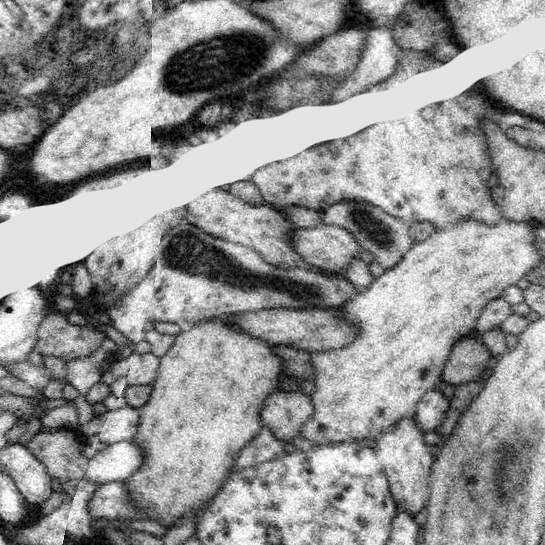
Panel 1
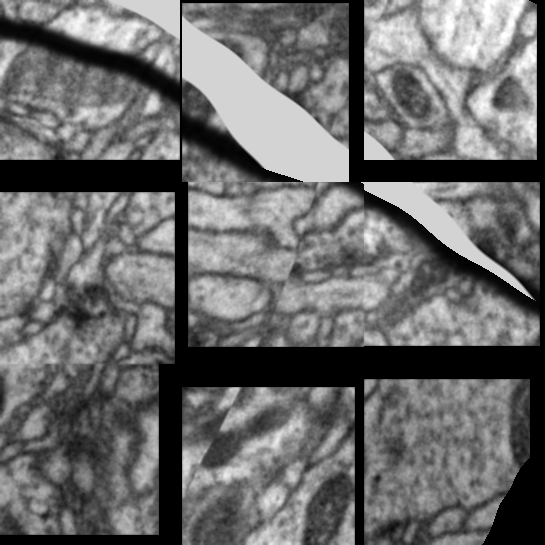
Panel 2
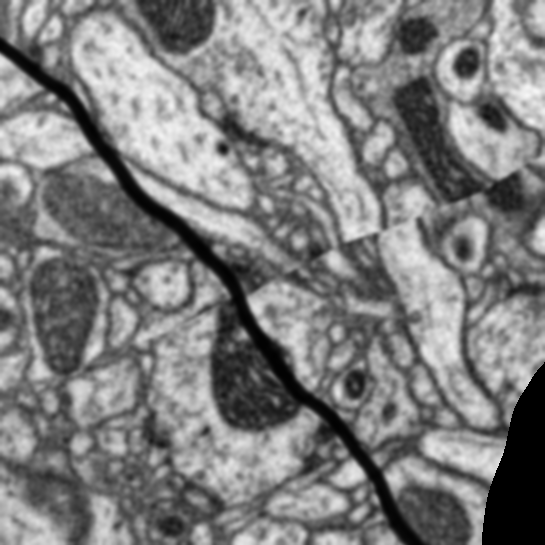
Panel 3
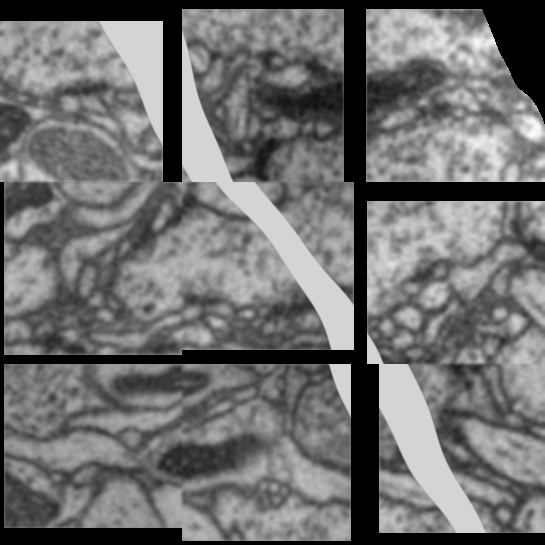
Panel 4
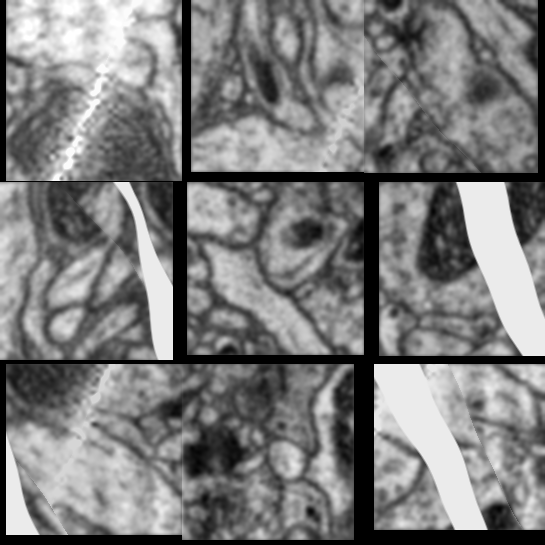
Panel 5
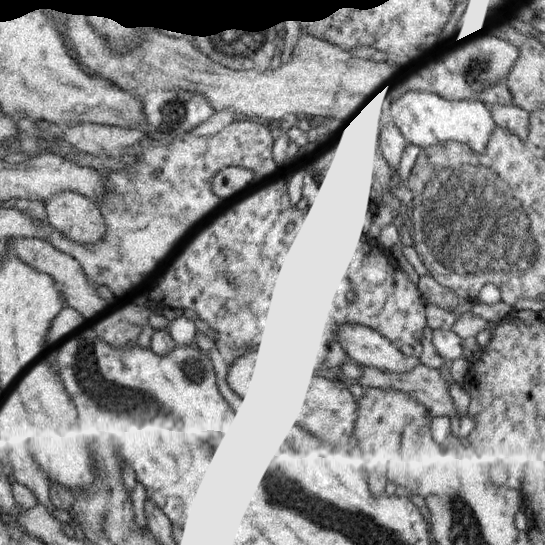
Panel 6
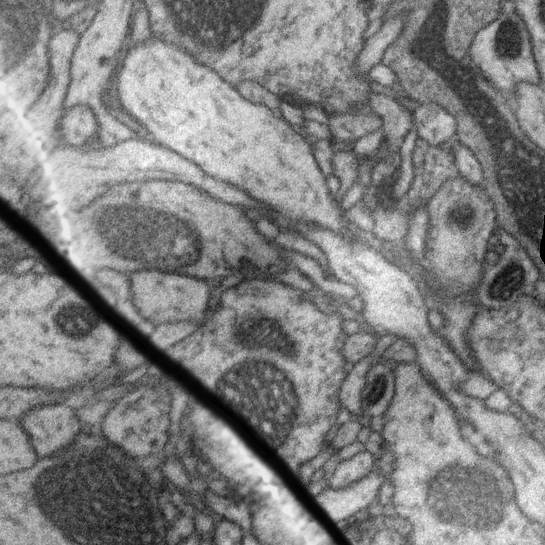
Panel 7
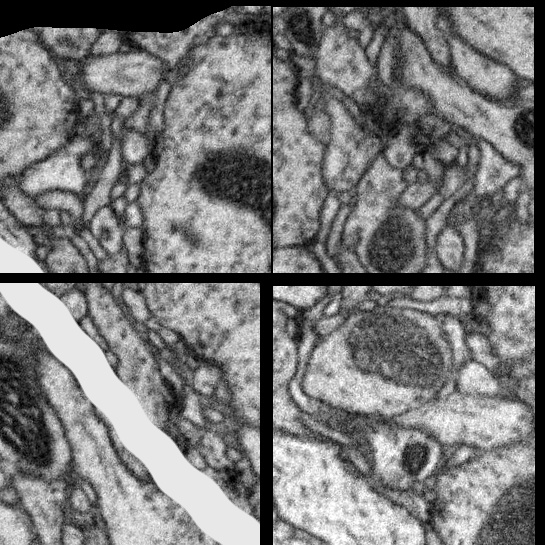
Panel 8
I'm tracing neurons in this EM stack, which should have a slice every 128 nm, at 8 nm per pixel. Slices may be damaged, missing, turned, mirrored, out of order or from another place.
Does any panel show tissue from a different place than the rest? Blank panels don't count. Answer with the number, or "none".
1

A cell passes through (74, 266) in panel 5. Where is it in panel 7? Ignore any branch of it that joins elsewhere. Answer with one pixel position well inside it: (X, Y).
(97, 59)

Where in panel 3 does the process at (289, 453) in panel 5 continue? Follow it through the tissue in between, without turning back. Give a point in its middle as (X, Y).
(384, 138)

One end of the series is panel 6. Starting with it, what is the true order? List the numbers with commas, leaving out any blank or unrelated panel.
6, 2, 4, 8, 3, 7, 5

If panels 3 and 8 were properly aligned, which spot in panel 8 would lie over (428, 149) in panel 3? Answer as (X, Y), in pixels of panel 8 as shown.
(24, 514)

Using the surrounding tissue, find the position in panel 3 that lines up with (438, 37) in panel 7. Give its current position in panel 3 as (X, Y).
(394, 65)

